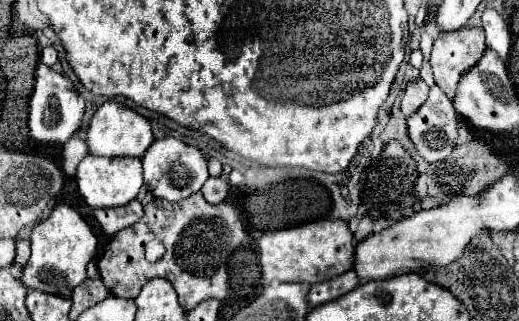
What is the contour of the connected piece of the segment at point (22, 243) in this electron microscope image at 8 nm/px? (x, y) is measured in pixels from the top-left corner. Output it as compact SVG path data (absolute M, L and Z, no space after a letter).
M18 239L16 241L16 263L28 263L28 257L30 257L30 241L28 239Z

